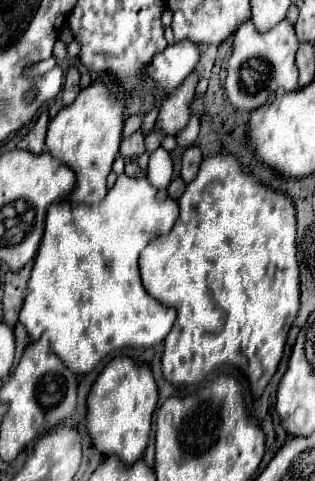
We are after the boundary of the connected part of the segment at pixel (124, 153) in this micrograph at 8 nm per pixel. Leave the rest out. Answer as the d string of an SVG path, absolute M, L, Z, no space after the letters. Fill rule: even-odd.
M136 131L134 135L122 139L122 145L120 145L120 157L126 157L126 159L136 159L144 153L144 135L142 131Z

